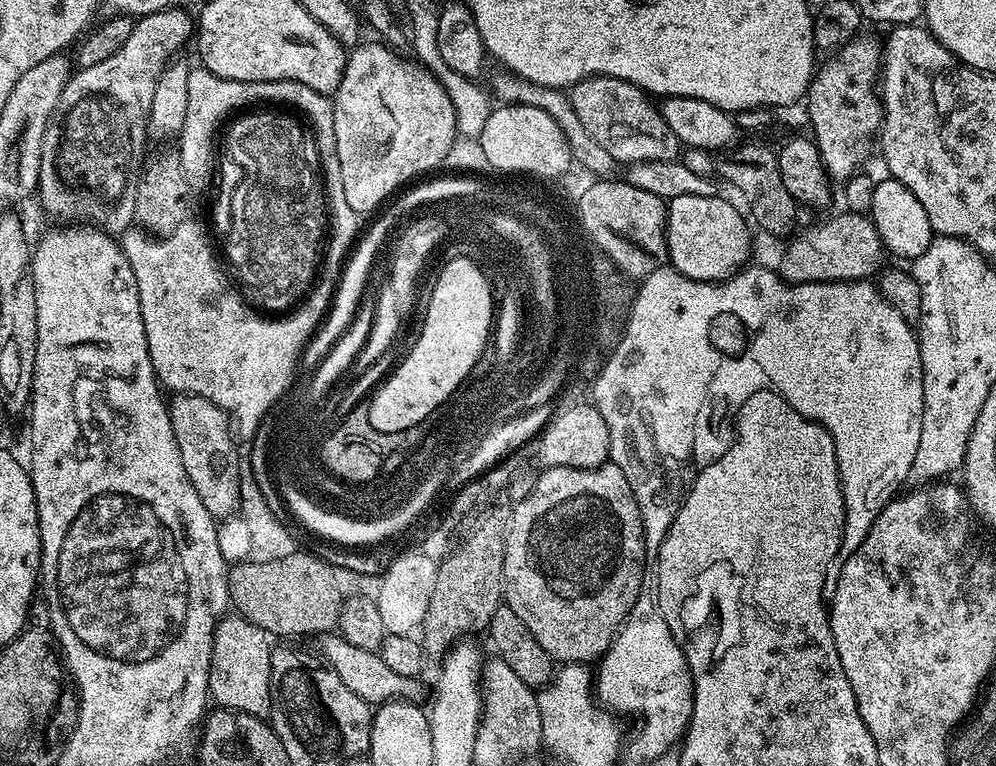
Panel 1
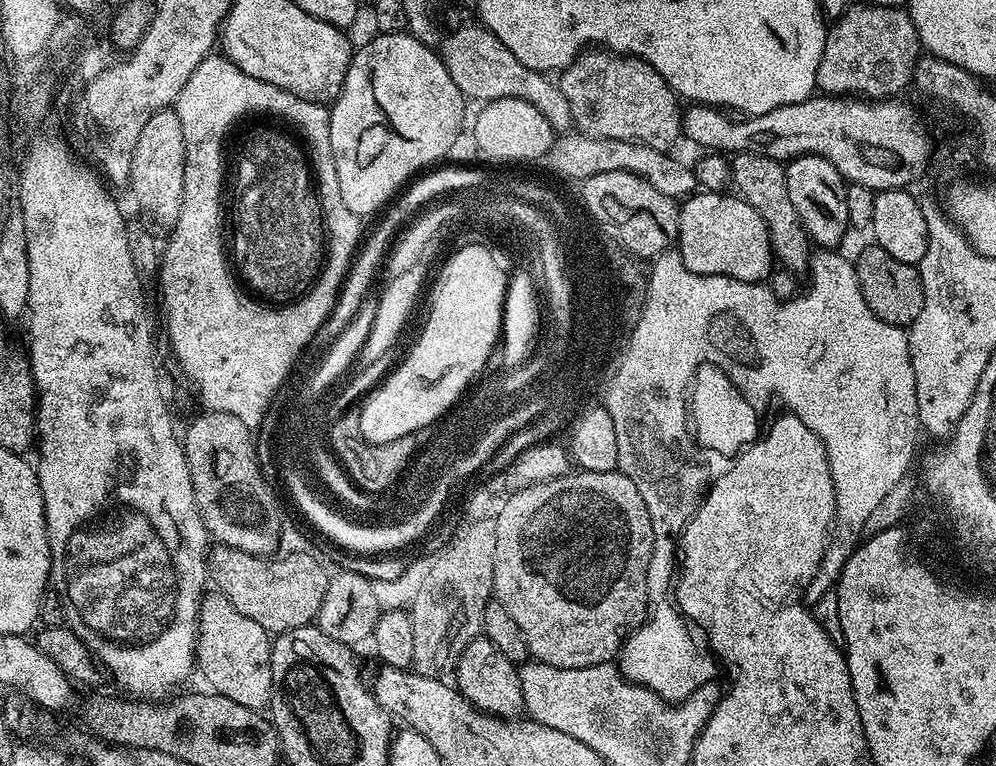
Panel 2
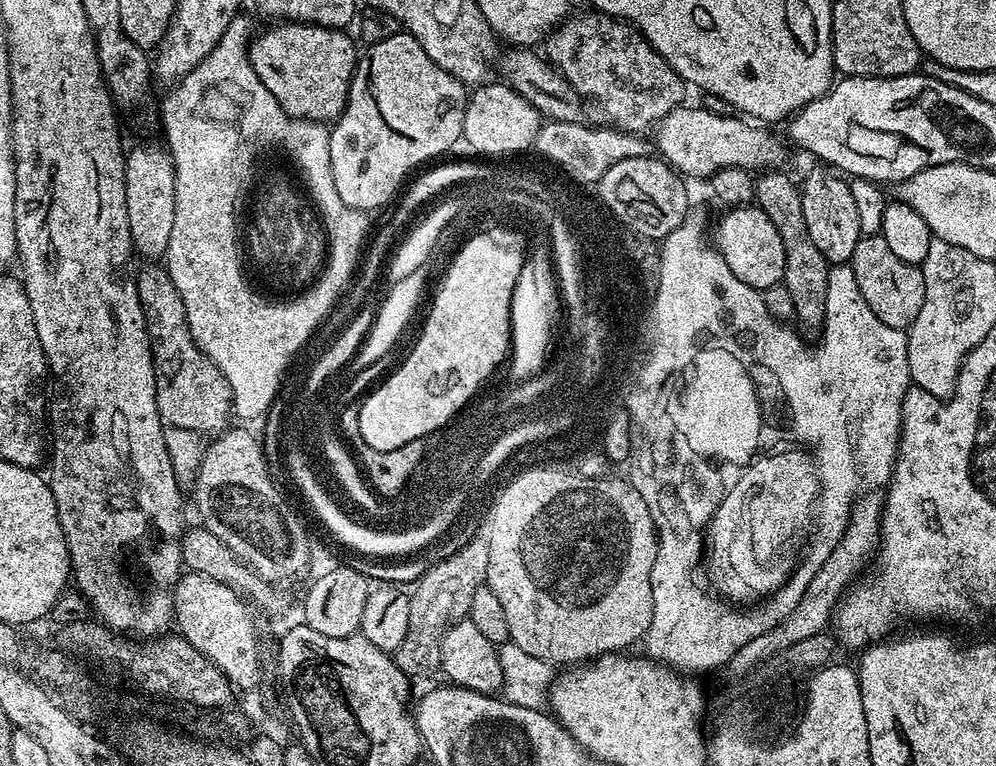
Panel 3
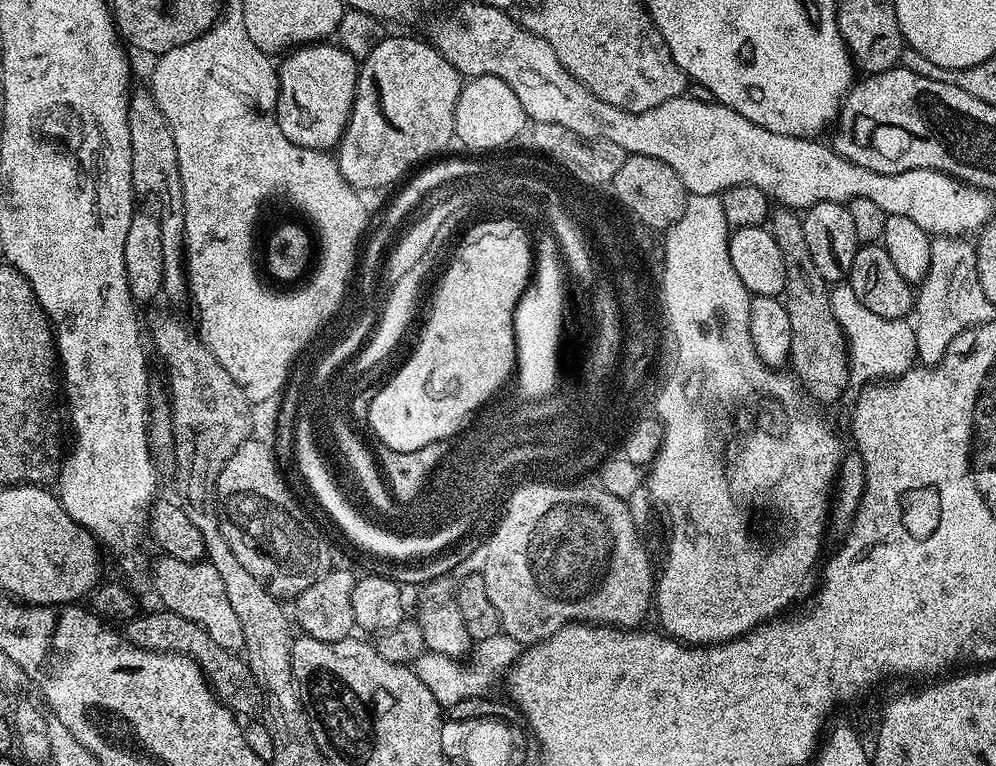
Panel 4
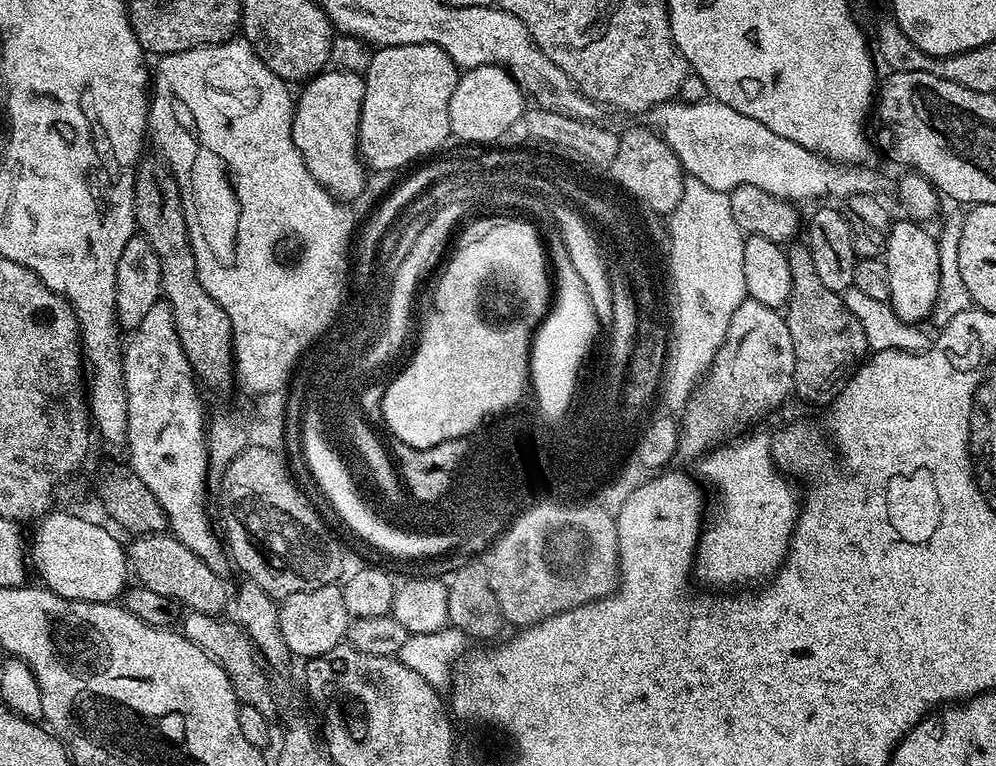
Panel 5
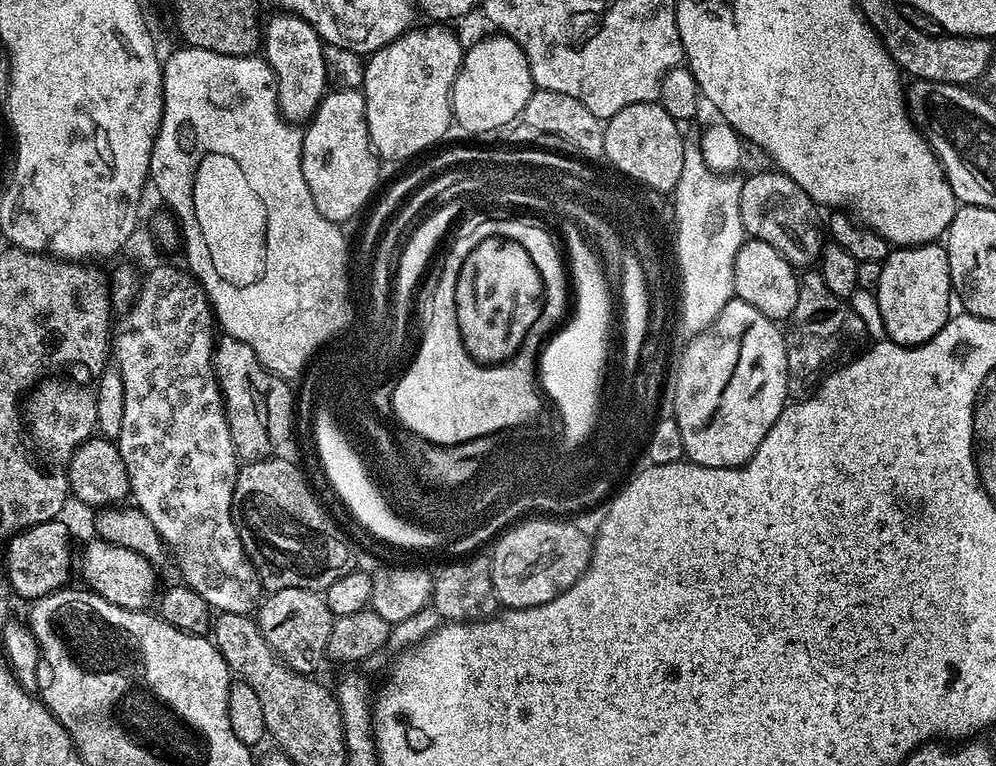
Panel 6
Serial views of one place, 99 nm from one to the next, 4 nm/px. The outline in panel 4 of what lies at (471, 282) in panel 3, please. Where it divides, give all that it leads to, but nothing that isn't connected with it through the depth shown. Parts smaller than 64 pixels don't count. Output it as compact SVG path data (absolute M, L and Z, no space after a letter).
M476 222L468 240L460 244L456 257L443 269L445 277L432 325L424 332L424 344L397 380L370 408L368 424L376 428L392 454L421 450L430 442L447 440L461 431L464 419L475 408L483 409L488 399L513 375L516 367L516 307L528 289L534 267L534 244L525 229L514 222Z

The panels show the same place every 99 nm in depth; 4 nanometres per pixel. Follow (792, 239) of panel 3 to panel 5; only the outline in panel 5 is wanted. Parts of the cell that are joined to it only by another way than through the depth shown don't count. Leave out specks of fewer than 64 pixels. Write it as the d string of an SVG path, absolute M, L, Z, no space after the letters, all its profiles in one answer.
M789 243L786 251L790 266L790 298L782 315L790 330L794 356L798 356L792 387L795 395L800 395L806 403L828 406L839 396L850 373L869 355L868 339L862 322L845 306L843 295L827 288L818 278L807 243Z

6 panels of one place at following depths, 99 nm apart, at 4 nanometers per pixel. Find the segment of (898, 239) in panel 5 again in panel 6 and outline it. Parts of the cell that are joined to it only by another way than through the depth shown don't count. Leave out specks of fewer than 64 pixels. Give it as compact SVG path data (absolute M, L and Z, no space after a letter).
M933 242L900 246L889 251L888 257L882 261L880 281L874 291L878 310L882 310L884 336L893 344L915 346L926 343L946 326L950 319L948 307L952 300L954 304L947 247Z

